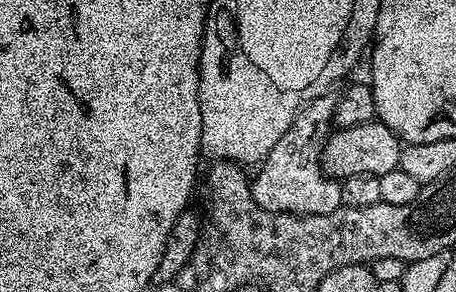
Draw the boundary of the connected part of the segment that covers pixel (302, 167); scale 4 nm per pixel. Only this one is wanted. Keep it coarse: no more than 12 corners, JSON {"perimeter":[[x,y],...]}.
{"perimeter":[[338,94],[311,99],[252,178],[253,202],[327,215],[341,181],[321,165]]}

